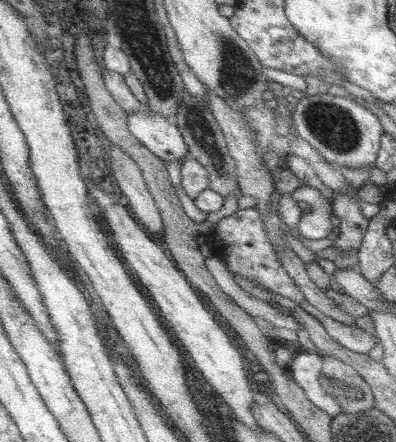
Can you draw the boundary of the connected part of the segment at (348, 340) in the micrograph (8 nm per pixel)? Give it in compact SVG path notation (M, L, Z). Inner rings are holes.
M304 299L300 302L300 307L307 313L318 319L320 324L325 328L325 331L336 341L338 344L344 346L348 350L358 354L367 354L378 344L377 338L367 333L357 326L348 326L322 314L320 310L314 308L308 300Z

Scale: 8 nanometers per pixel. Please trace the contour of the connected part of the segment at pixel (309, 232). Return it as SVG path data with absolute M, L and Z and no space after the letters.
M299 187L292 192L292 199L296 202L306 202L310 213L301 215L299 232L308 240L326 239L334 230L330 218L333 214L333 203L325 199L320 190L310 187Z

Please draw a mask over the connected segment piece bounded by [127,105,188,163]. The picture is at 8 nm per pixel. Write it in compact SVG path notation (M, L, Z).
M142 105L138 112L127 114L128 131L150 152L164 162L183 159L188 145L174 120L164 118Z

